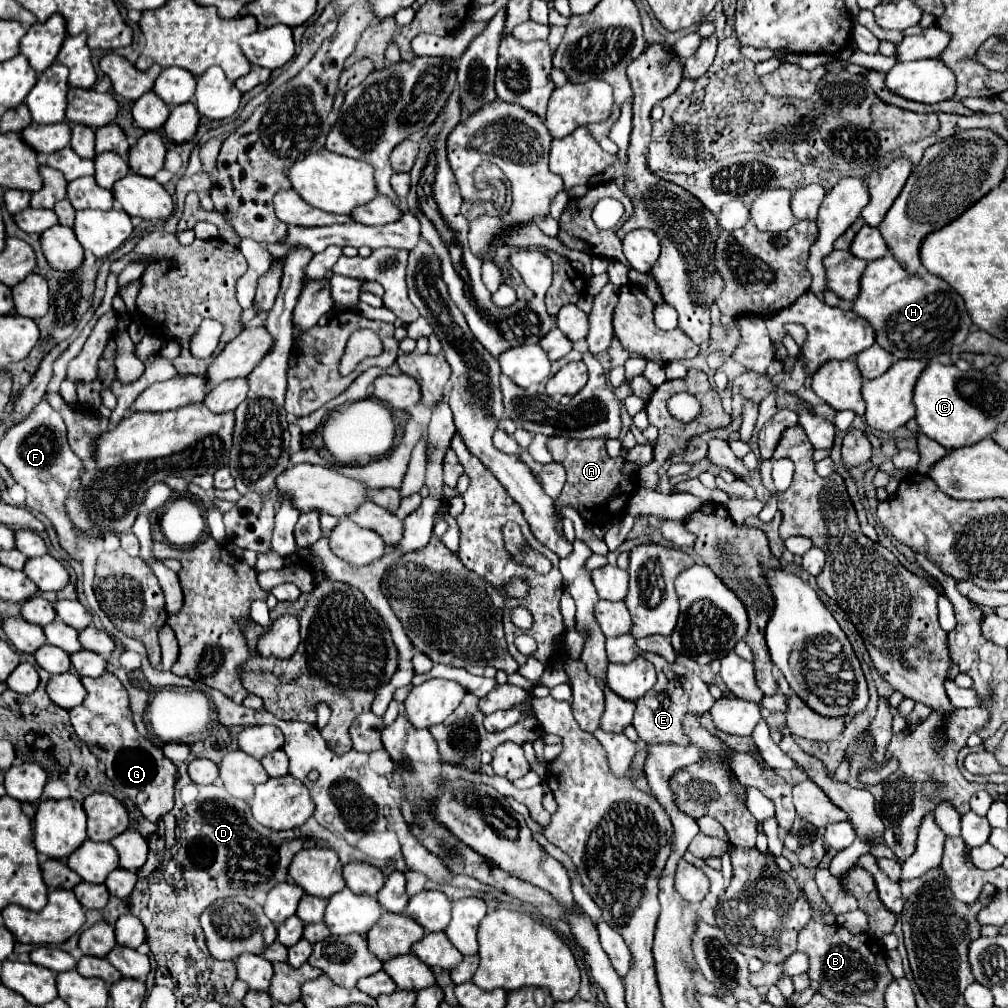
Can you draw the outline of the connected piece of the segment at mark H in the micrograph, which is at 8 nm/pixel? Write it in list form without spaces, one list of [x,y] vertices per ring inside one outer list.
[[[890,254],[868,262],[860,278],[860,292],[852,302],[852,312],[872,324],[876,344],[896,358],[930,360],[938,354],[950,352],[952,346],[962,344],[972,328],[964,300],[956,290],[930,272],[908,274]]]

